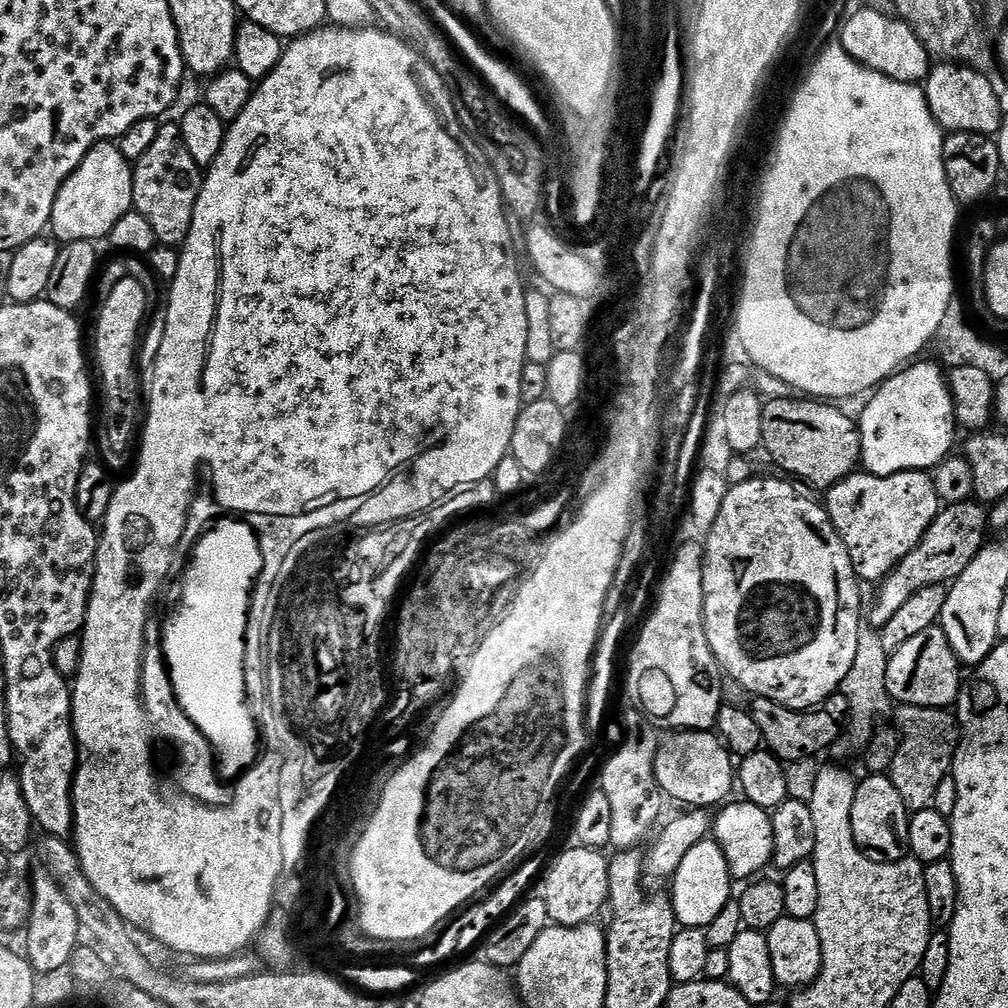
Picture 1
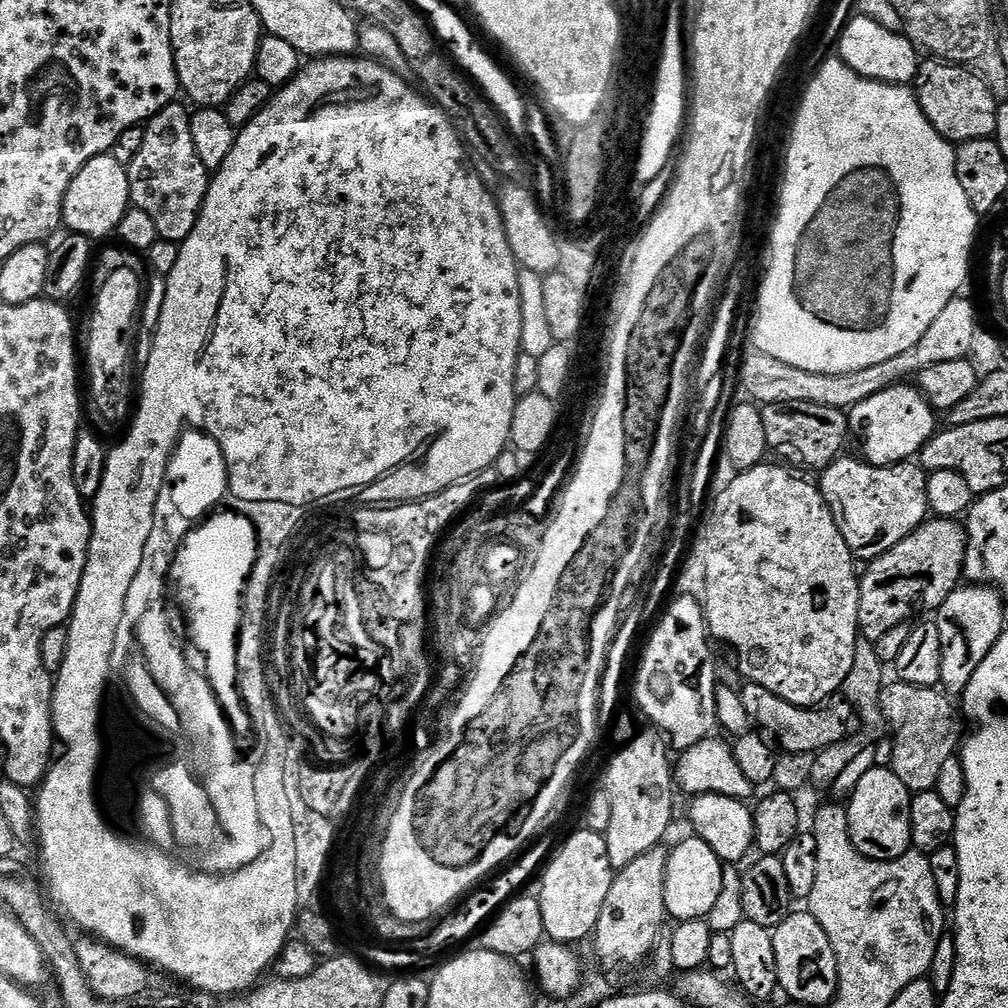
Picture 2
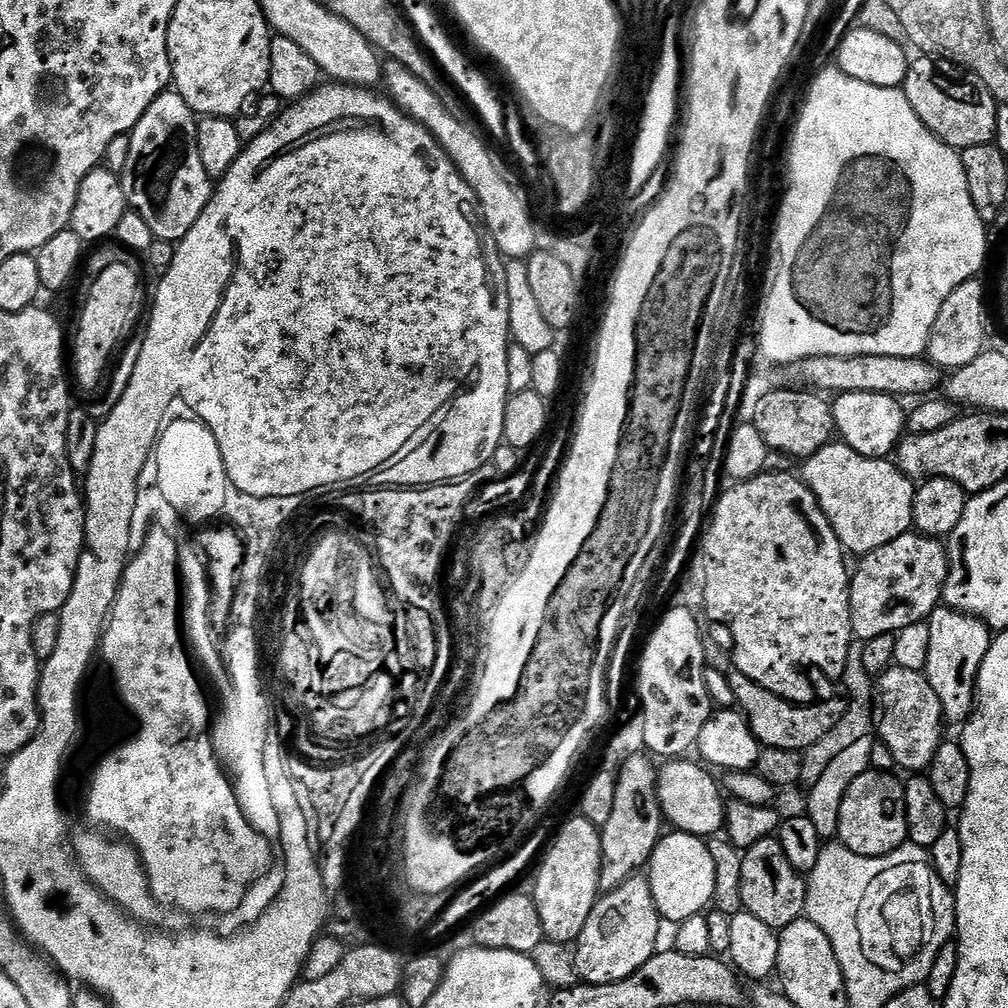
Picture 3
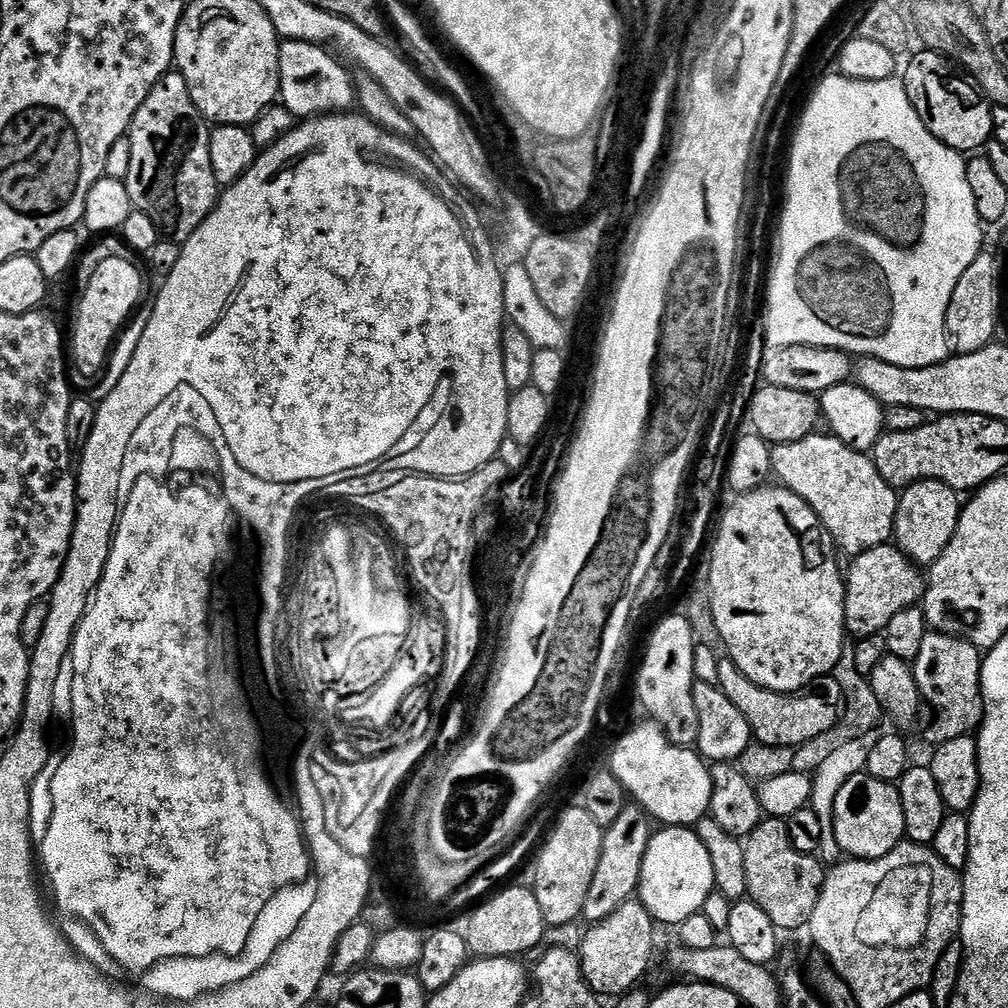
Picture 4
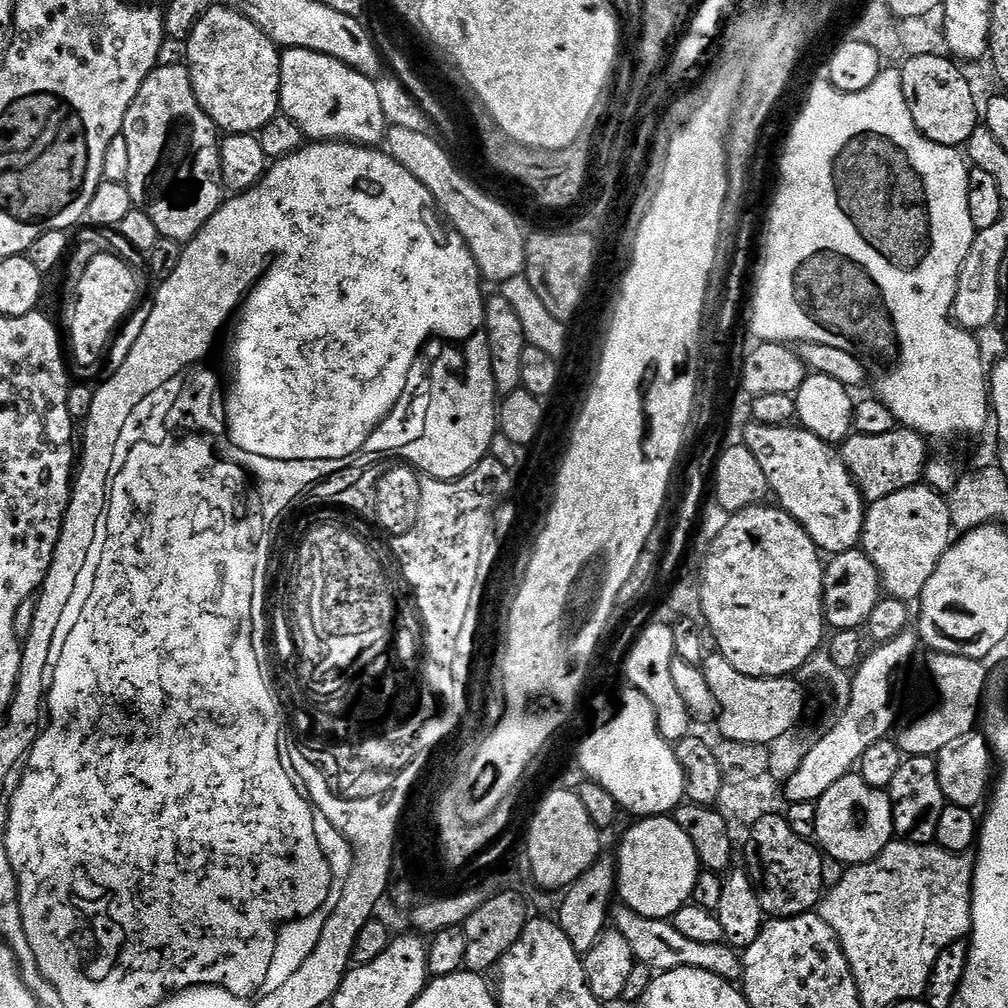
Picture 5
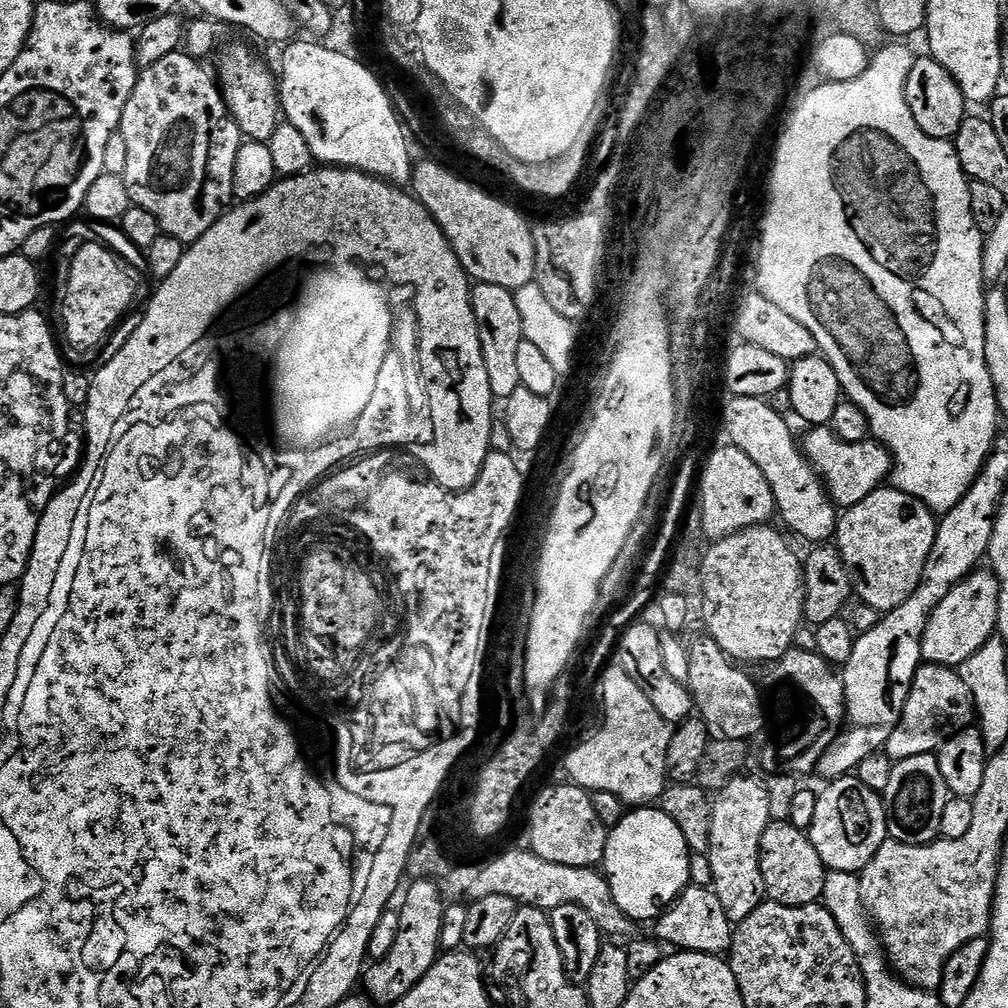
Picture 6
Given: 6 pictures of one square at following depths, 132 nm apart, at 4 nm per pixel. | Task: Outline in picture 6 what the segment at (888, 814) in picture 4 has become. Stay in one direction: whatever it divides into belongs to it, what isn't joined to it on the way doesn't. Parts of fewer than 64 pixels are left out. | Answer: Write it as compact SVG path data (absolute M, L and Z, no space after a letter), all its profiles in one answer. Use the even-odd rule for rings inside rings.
M856 774L841 776L827 787L818 795L814 822L806 829L808 838L814 850L818 850L825 869L859 874L888 839L884 801L881 793L864 785Z

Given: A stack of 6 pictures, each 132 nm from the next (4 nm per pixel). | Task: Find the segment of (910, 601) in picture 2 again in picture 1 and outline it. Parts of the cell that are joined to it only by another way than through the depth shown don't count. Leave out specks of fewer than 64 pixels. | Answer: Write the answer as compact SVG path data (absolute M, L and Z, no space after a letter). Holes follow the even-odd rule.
M977 501L945 505L927 528L919 546L915 547L895 570L879 583L878 599L875 600L868 617L871 627L877 630L884 628L886 622L894 618L895 611L918 590L930 585L945 585L959 577L984 547L988 538L986 530L988 531L989 526L989 513Z

